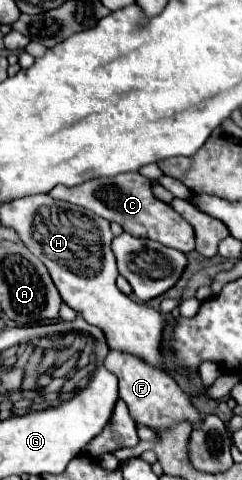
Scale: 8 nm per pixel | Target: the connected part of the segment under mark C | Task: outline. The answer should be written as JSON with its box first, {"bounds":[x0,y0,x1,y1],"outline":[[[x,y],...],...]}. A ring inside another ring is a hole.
{"bounds":[49,172,195,252],"outline":[[[139,172],[119,174],[113,178],[95,178],[75,188],[59,184],[49,192],[49,196],[89,208],[95,214],[107,218],[109,222],[119,222],[121,228],[133,236],[161,242],[163,246],[175,248],[179,252],[189,252],[191,248],[195,248],[195,232],[191,224],[187,224],[169,204],[157,200],[151,192],[151,182]]]}

